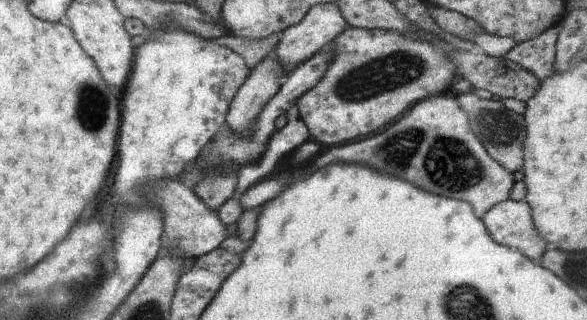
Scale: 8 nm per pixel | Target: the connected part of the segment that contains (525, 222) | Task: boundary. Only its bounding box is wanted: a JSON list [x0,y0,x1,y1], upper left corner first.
[481,199,551,262]

